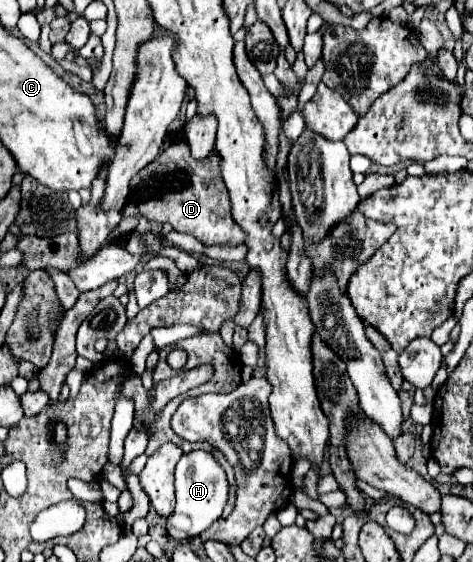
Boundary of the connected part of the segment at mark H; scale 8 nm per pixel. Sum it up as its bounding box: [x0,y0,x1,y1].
[168,451,230,539]

